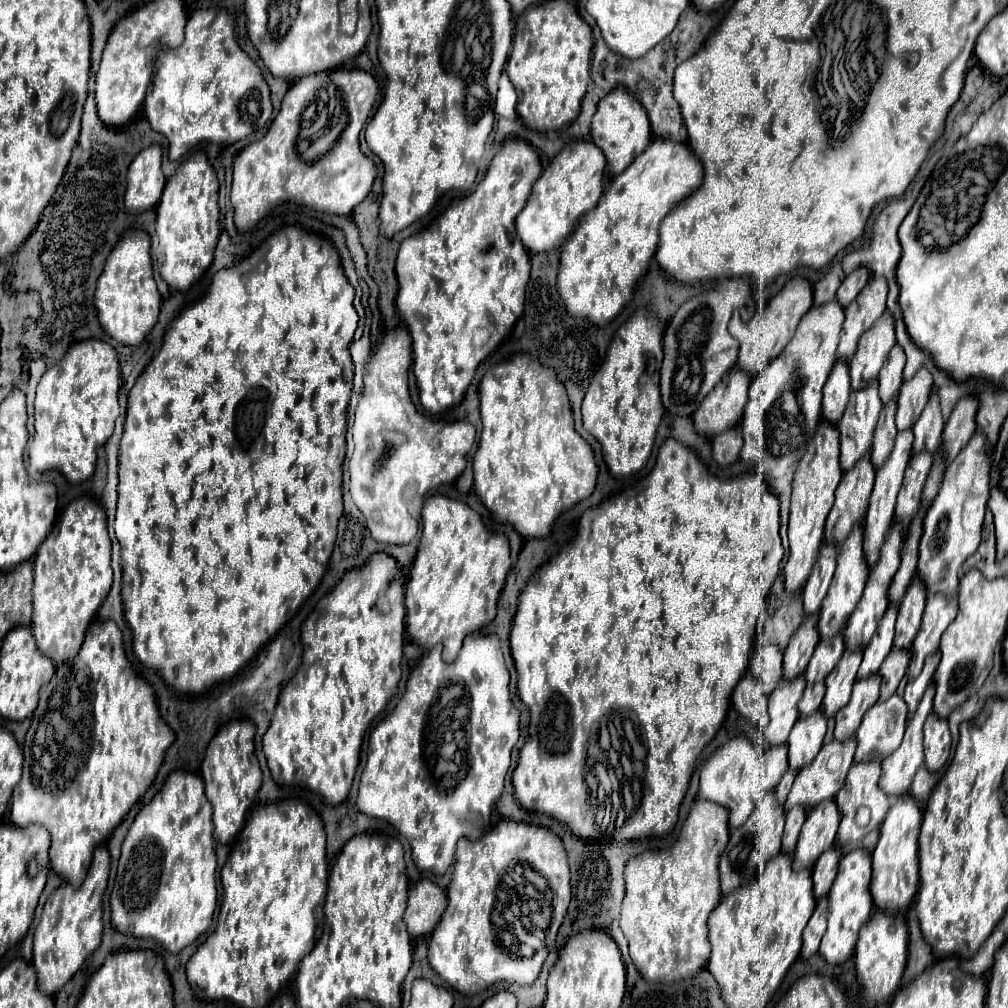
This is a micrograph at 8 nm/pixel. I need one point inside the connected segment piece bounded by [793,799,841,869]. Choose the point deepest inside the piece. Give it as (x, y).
(818, 833)

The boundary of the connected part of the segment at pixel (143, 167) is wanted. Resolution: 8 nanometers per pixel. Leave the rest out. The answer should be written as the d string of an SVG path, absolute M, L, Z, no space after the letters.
M151 145L143 149L129 165L127 193L125 193L127 211L139 213L139 211L157 207L163 195L163 187L165 187L161 157L163 157L163 147Z

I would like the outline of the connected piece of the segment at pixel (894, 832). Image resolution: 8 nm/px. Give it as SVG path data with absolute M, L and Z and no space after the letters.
M909 793L897 797L893 807L887 811L881 831L879 831L879 841L873 851L873 879L871 879L871 895L873 903L879 909L885 911L905 911L919 885L919 847L917 847L917 837L919 837L919 827L921 827L921 807L917 799Z

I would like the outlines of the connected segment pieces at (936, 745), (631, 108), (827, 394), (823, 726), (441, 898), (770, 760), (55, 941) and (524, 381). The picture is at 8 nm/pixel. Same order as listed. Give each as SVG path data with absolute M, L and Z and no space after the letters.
M931 713L925 721L923 733L925 733L925 741L923 741L925 767L931 773L935 773L945 765L951 753L951 733L947 727L947 719L941 719L935 713Z
M615 87L611 93L607 93L599 105L597 111L593 115L593 123L591 123L591 139L593 143L605 153L609 169L613 175L621 173L631 161L633 157L641 155L641 151L649 145L651 141L651 125L649 125L649 117L645 113L645 107L641 105L641 101L631 95L625 87Z
M837 361L827 377L825 387L823 387L823 417L827 421L837 423L841 419L841 413L847 405L849 393L851 393L849 367L845 361Z
M823 709L807 717L799 717L789 735L789 765L793 769L805 767L805 763L813 761L813 755L819 753L823 745L823 737L827 731L827 717Z
M429 879L419 881L409 891L407 909L403 917L409 935L411 937L431 935L441 919L441 913L445 911L445 905L447 905L447 897L439 885L431 883Z
M773 745L765 753L765 785L767 791L777 787L781 773L787 769L787 745Z
M99 845L83 885L79 889L73 889L69 883L61 885L43 907L41 921L35 929L33 967L37 971L41 991L47 995L55 995L101 943L101 905L109 881L109 865L111 857L107 847Z
M519 353L493 365L479 383L479 393L483 431L479 449L473 457L475 493L497 521L513 523L521 537L547 537L555 519L581 499L587 499L597 483L595 453L573 427L567 389L557 379L555 369L545 367L527 353Z

